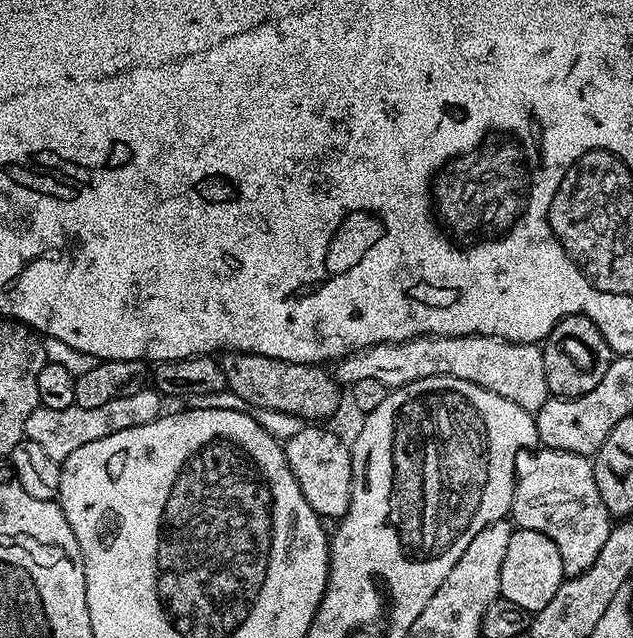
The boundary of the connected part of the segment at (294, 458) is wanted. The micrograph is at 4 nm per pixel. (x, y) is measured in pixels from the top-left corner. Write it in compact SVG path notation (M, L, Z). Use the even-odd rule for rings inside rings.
M301 425L300 430L291 434L283 443L284 455L310 508L314 508L314 512L319 514L321 519L339 520L350 508L352 451L347 441L343 442L334 431L323 430L320 426L323 425Z

